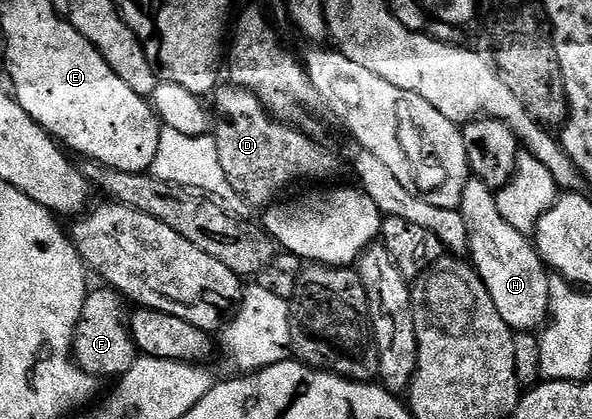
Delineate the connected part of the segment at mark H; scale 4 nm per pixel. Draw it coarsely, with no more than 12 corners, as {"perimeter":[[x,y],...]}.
{"perimeter":[[468,180],[470,260],[512,331],[542,330],[552,278],[495,193]]}

